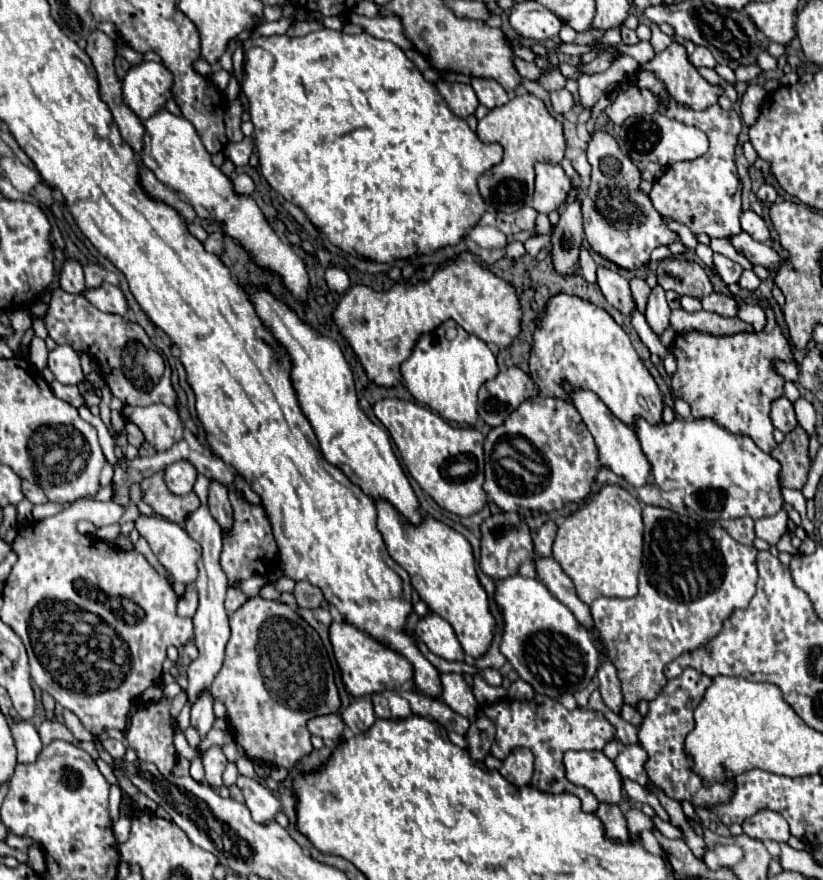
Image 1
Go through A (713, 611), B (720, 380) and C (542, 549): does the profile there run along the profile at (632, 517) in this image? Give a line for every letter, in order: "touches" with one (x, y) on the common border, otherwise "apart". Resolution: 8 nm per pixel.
A: touches (639, 569)
B: apart
C: touches (553, 540)

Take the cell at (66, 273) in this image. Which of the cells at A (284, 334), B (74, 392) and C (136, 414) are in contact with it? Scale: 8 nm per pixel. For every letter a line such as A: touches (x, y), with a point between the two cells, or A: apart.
A: apart
B: apart
C: apart

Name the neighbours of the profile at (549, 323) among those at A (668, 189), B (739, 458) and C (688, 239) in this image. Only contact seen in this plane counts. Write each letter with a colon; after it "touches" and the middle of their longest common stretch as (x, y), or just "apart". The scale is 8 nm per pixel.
A: apart
B: touches (646, 421)
C: apart

